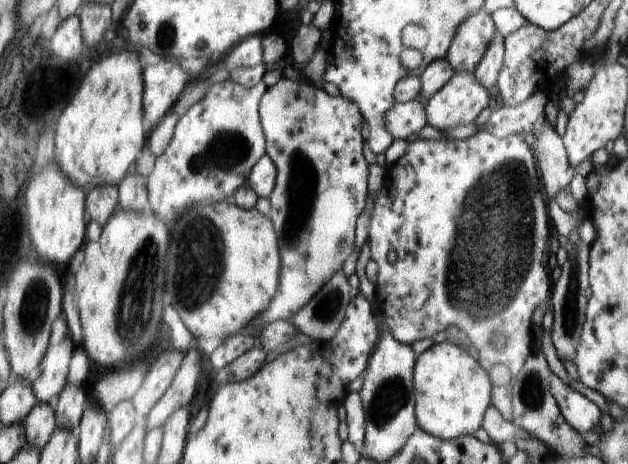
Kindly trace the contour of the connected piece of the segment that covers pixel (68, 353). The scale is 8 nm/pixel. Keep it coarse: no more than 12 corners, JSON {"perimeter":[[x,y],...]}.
{"perimeter":[[73,336],[51,345],[34,383],[55,404],[70,380]]}

